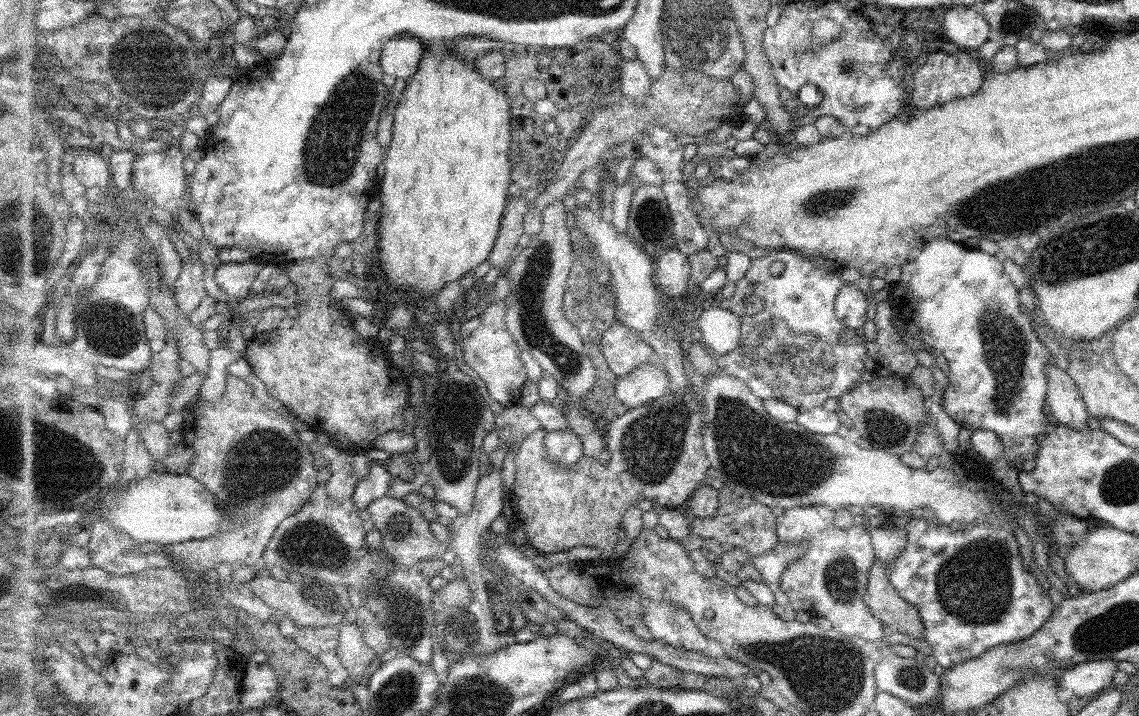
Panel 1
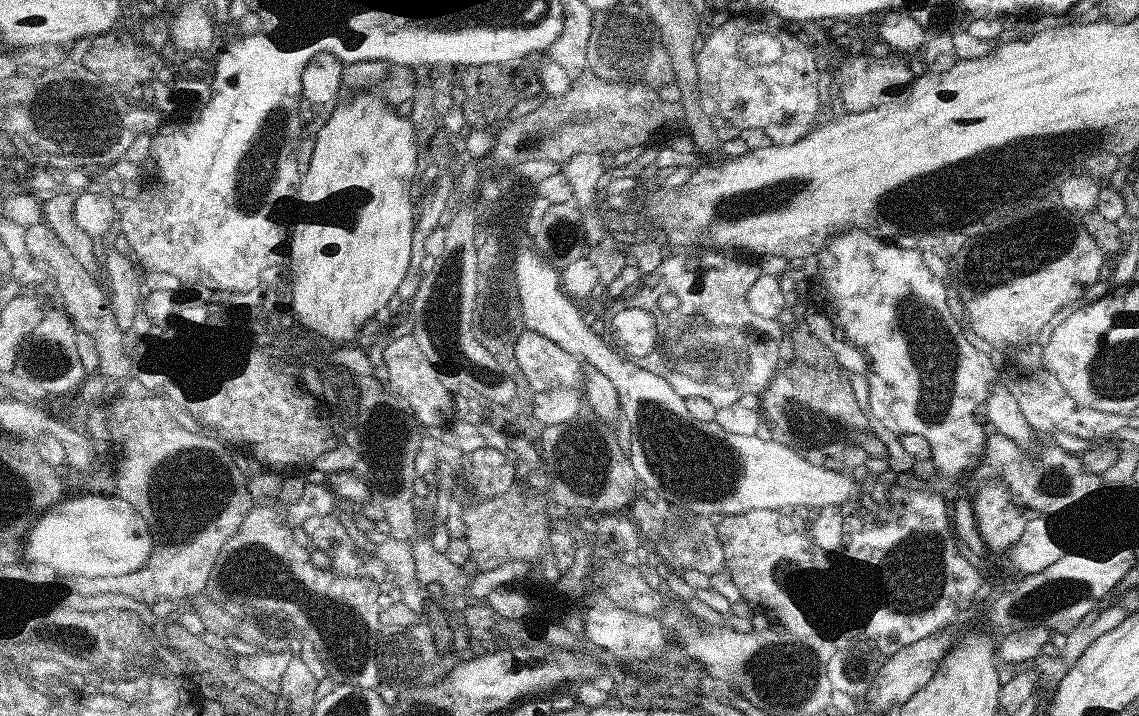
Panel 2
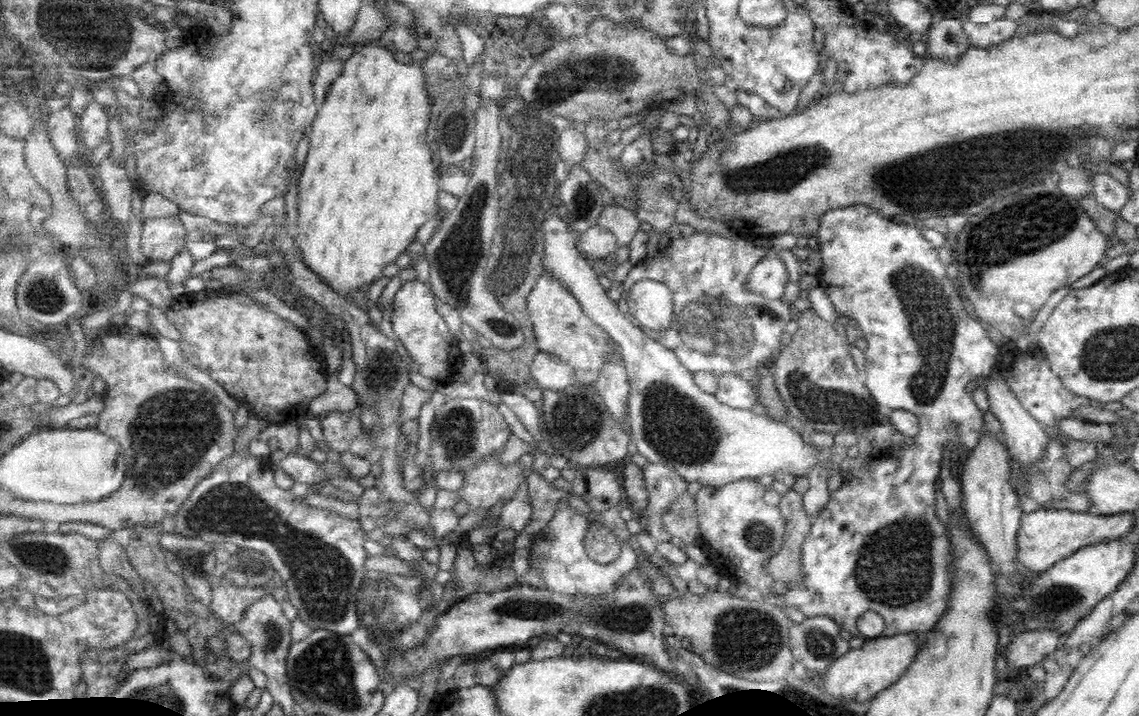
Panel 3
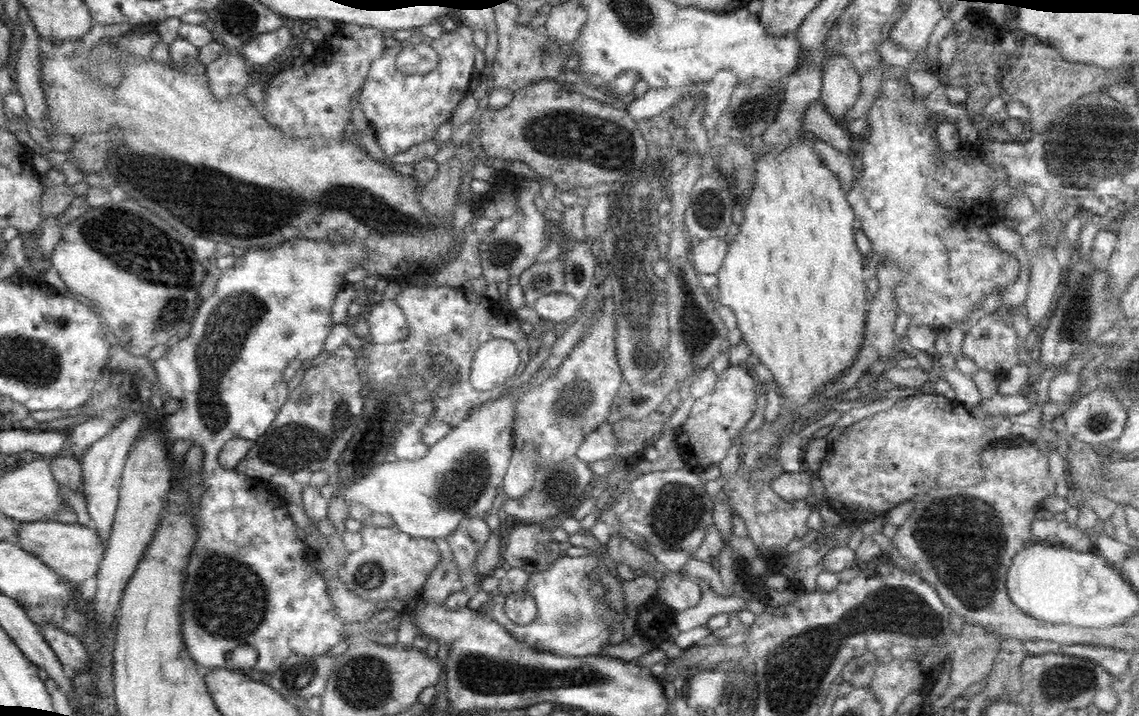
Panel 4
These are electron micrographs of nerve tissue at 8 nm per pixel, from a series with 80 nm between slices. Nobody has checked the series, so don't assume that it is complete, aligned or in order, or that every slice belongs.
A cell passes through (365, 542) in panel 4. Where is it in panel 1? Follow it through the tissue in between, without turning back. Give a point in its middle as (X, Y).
(829, 581)

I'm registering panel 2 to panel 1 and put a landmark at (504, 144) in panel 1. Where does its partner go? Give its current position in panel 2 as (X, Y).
(415, 167)

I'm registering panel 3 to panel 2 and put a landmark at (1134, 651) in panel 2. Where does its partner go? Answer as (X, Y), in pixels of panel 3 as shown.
(1131, 668)

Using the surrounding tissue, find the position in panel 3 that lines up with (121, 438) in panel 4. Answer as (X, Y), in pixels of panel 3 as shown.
(1016, 421)

